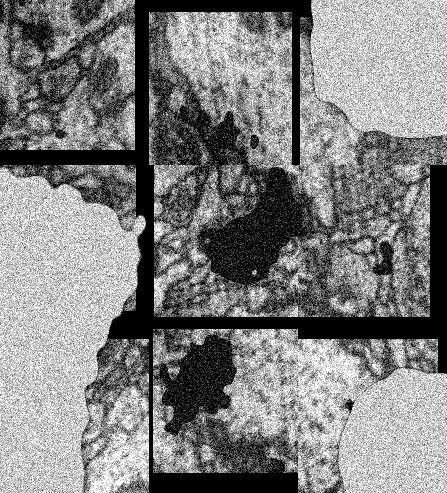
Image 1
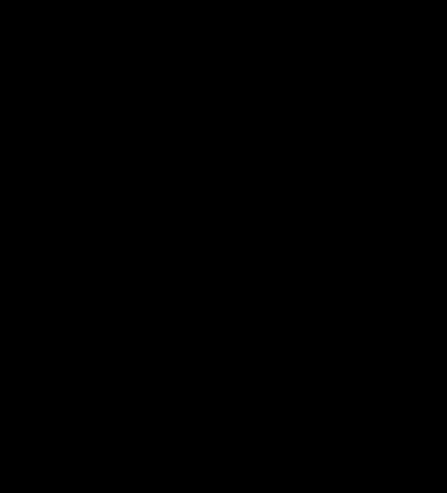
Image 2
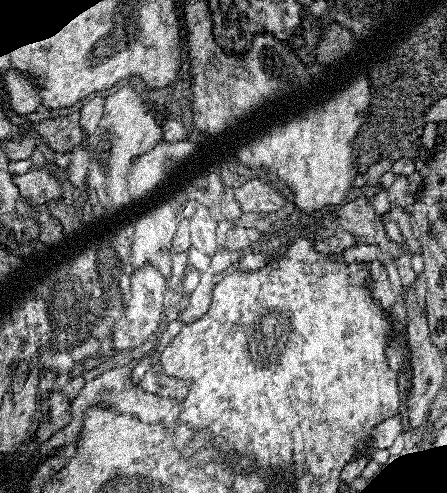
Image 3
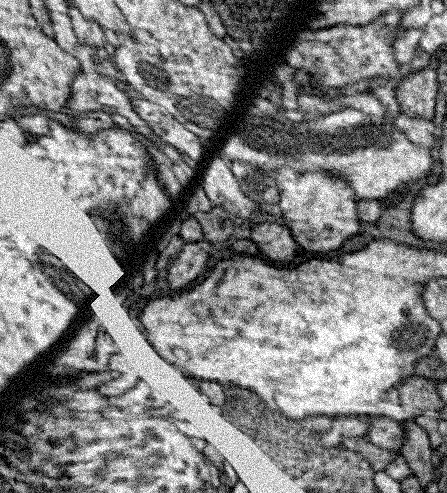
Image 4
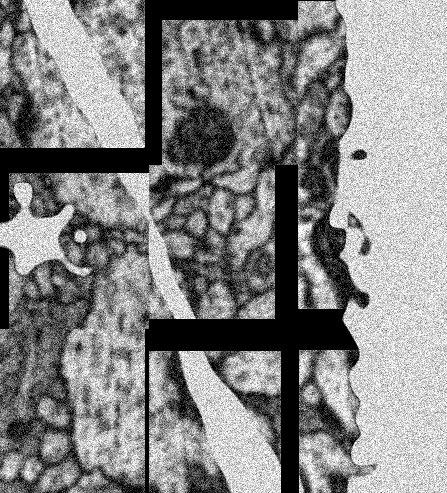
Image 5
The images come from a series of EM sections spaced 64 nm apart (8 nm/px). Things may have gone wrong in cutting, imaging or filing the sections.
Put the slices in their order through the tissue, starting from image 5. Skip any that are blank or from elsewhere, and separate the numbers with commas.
5, 4, 3, 1

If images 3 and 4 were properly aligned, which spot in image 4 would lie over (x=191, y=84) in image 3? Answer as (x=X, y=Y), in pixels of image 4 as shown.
(x=409, y=239)

